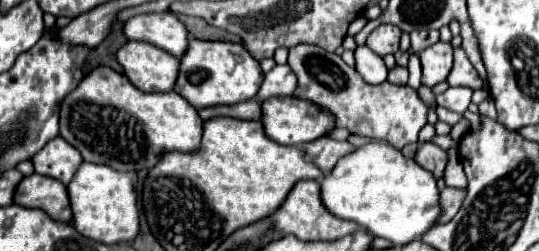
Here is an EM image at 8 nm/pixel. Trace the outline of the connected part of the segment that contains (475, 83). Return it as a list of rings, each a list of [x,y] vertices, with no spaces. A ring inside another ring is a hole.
[[[462,48],[454,50],[454,68],[448,74],[448,84],[450,86],[468,86],[472,90],[482,88],[482,78],[474,70],[472,62],[468,60],[468,56]]]

